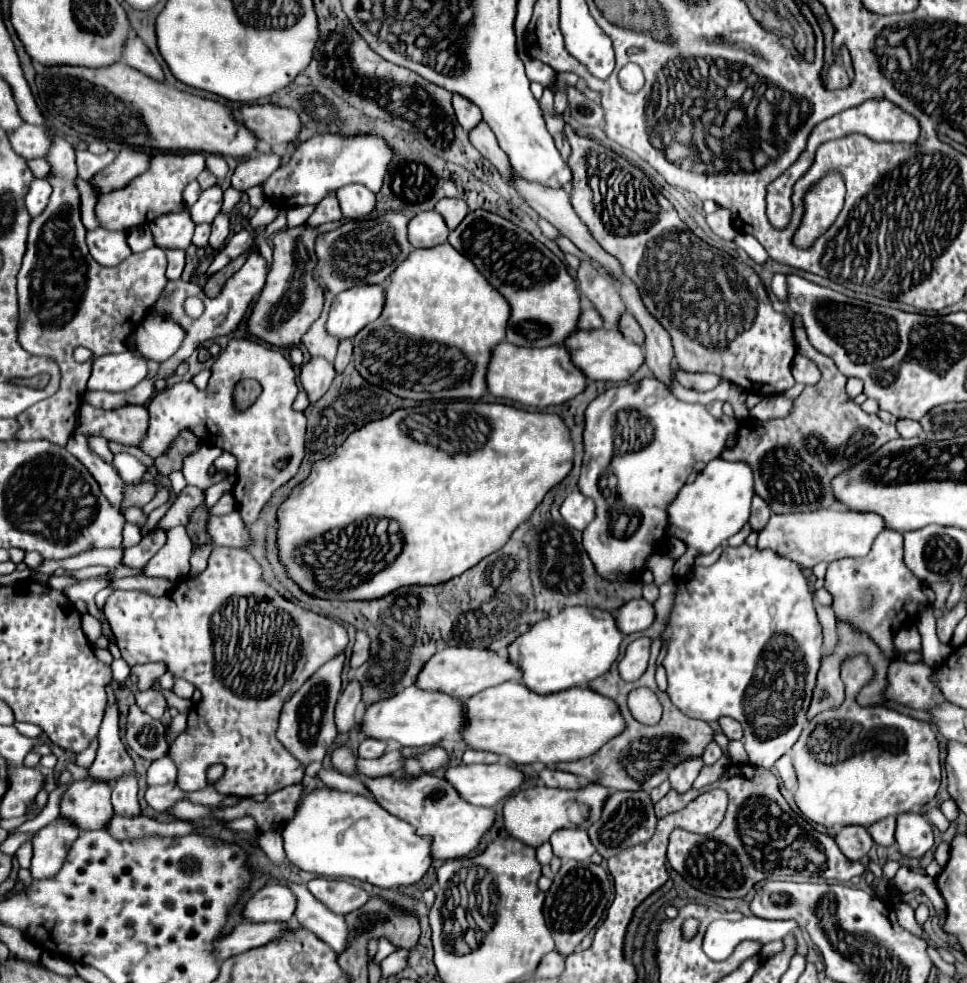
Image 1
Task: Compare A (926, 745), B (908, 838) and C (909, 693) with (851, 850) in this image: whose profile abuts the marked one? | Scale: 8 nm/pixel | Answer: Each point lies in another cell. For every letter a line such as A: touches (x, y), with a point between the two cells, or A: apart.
A: touches (850, 825)
B: apart
C: apart

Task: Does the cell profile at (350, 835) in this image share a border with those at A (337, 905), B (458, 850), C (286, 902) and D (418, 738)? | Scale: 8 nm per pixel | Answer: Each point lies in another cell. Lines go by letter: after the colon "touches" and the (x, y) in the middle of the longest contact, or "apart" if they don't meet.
A: touches (346, 878)
B: touches (406, 822)
C: apart
D: apart

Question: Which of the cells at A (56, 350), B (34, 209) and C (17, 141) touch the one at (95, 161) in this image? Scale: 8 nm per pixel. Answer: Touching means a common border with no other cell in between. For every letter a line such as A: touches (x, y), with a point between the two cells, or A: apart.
A: touches (76, 165)
B: apart
C: apart

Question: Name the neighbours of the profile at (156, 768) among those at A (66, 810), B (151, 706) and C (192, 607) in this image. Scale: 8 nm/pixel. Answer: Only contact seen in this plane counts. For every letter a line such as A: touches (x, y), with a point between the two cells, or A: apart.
A: apart
B: apart
C: touches (176, 766)

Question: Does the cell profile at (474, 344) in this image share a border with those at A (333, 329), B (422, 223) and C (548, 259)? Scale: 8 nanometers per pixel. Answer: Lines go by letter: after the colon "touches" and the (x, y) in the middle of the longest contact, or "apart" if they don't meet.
A: touches (375, 318)
B: touches (430, 246)
C: touches (487, 281)

